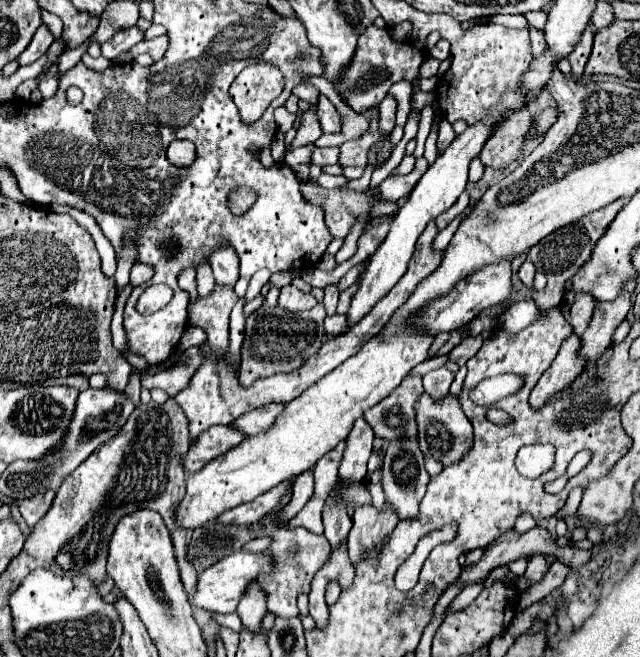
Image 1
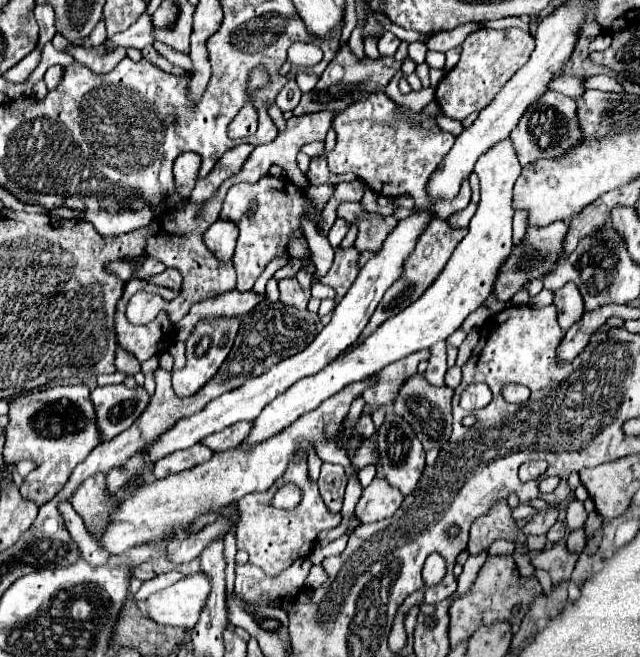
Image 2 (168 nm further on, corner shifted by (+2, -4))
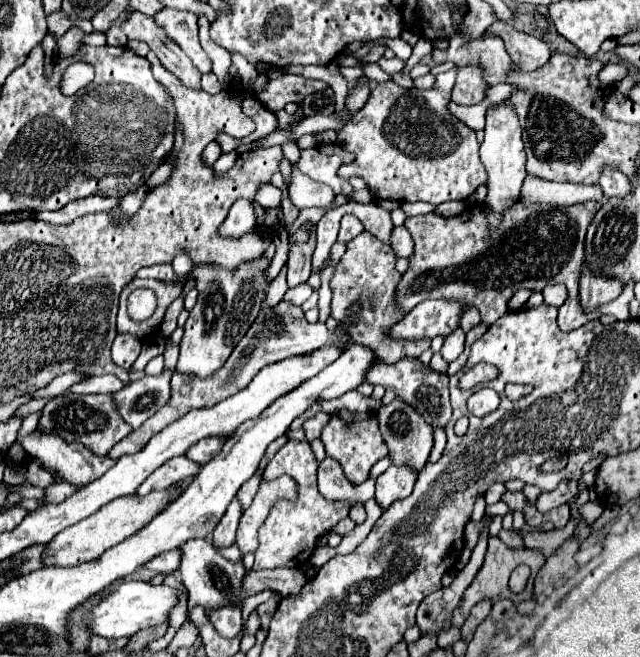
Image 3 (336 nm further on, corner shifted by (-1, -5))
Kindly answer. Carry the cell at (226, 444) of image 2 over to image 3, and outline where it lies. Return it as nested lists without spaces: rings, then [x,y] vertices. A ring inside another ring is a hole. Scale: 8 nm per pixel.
[[[206,437],[206,439],[200,439],[196,445],[192,445],[186,451],[186,457],[196,461],[196,463],[210,461],[212,457],[216,457],[216,453],[220,453],[220,445],[224,445],[224,437]]]

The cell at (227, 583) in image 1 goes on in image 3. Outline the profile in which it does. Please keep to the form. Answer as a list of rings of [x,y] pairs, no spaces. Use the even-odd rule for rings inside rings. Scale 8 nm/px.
[[[128,581],[122,583],[116,591],[102,597],[102,601],[92,611],[90,629],[94,635],[102,637],[130,637],[136,635],[142,629],[160,625],[168,621],[170,611],[178,605],[178,591],[168,585],[150,585],[150,583],[138,583]]]

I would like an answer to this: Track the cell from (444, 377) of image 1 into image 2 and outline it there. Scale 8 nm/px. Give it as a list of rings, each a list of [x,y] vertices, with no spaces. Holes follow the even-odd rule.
[[[445,342],[433,344],[429,348],[429,352],[431,352],[431,358],[429,358],[429,366],[425,370],[425,378],[429,380],[429,384],[441,386],[445,370],[447,370],[447,364],[445,364]]]

